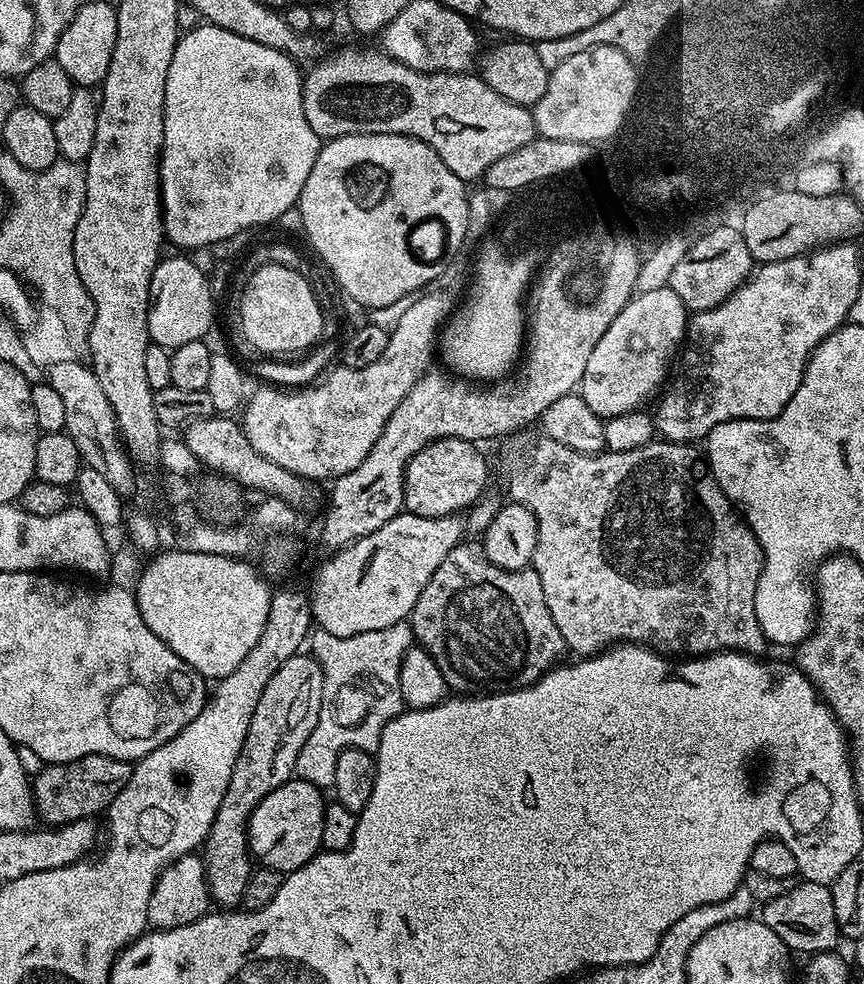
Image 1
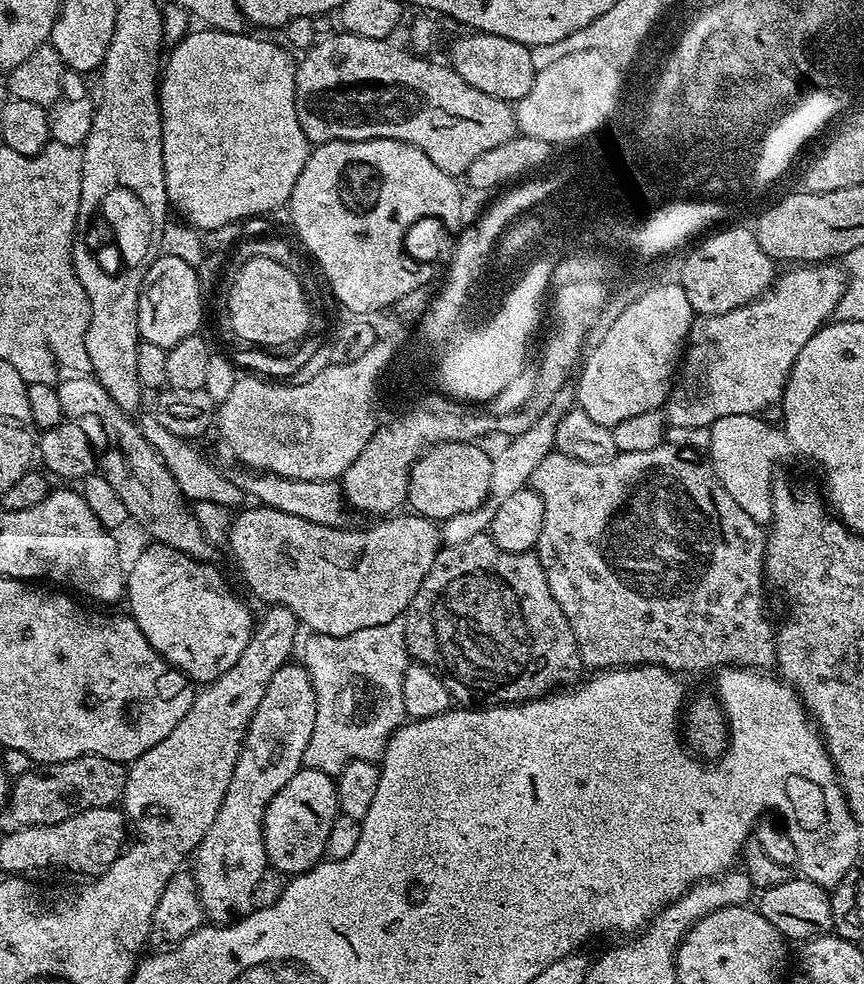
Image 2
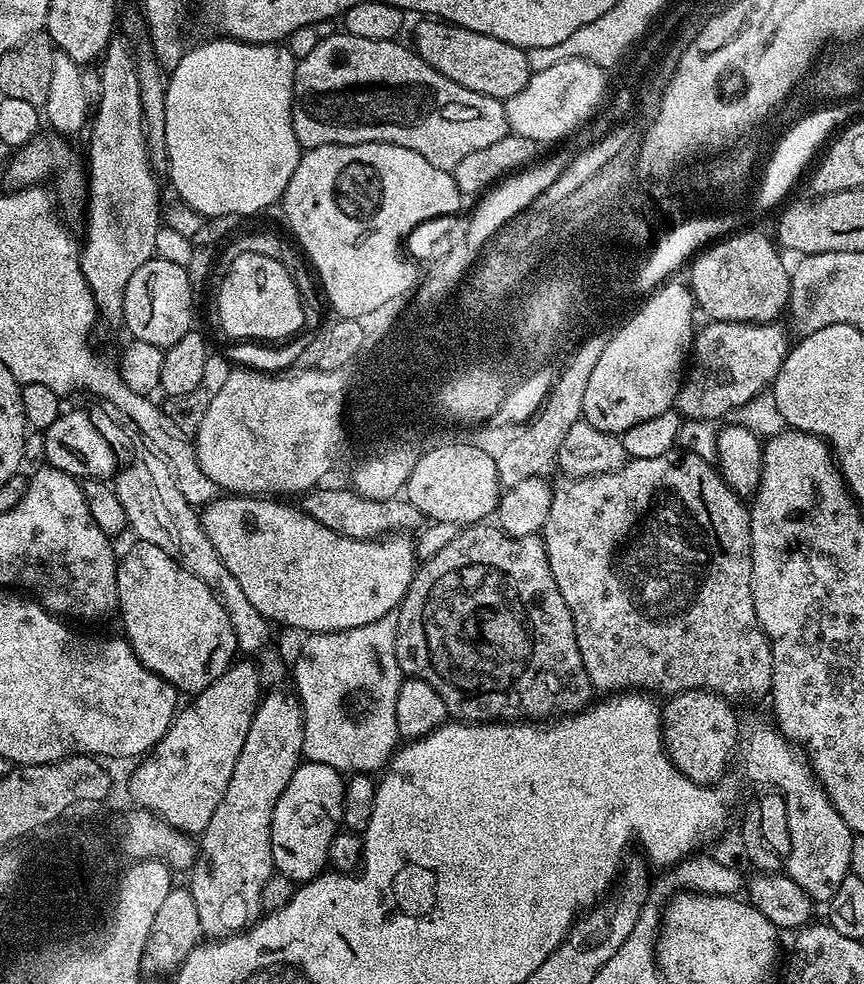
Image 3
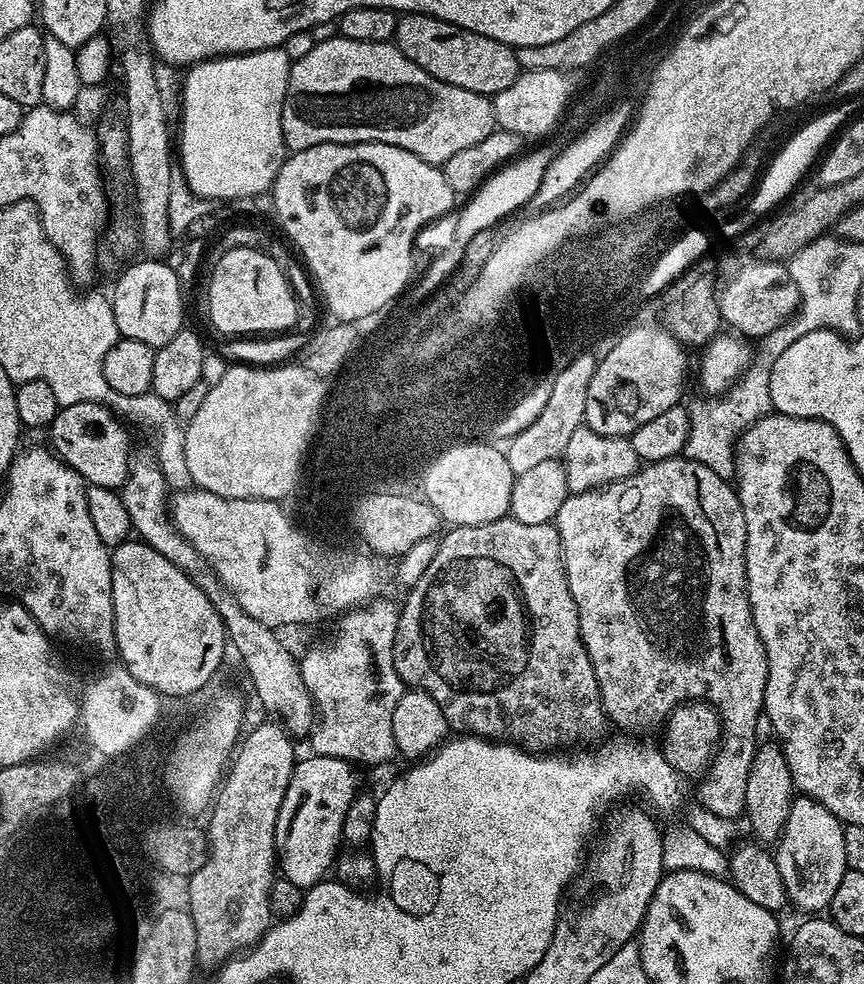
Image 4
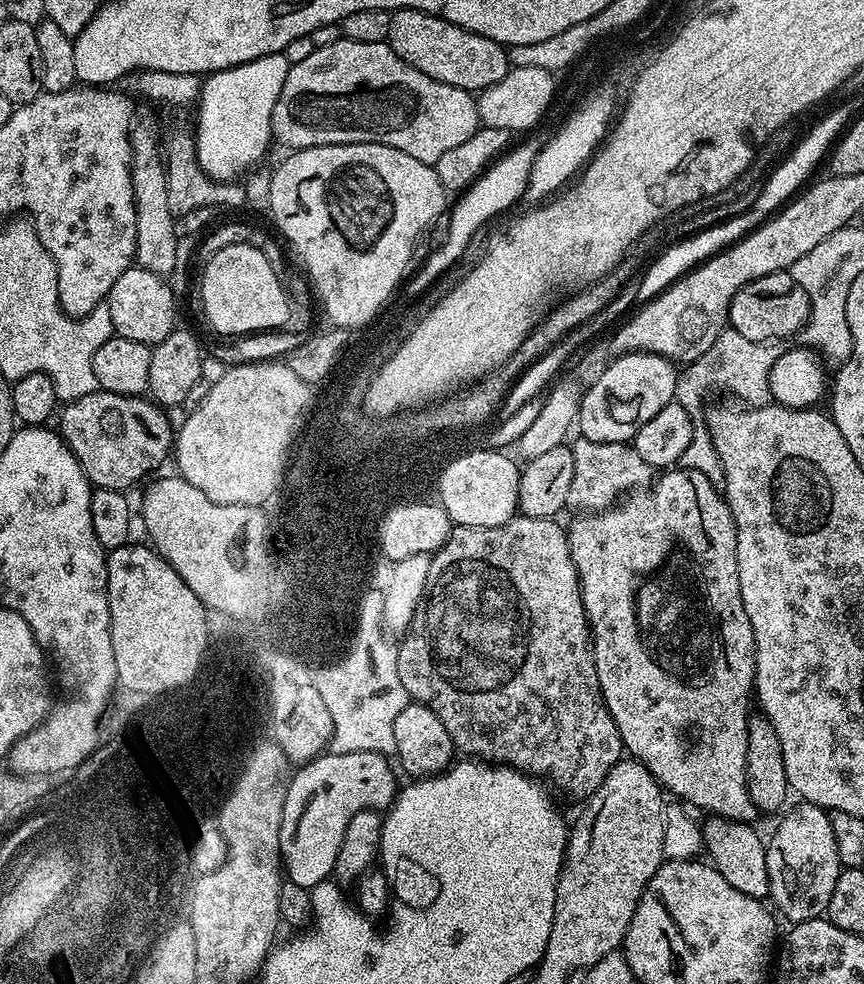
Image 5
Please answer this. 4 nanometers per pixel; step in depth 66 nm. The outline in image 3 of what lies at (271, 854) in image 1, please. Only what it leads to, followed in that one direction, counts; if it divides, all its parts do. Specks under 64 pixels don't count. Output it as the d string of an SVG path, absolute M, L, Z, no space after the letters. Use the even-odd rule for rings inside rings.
M301 762L294 770L272 815L272 866L279 875L307 882L325 871L328 847L342 828L345 783L345 777L330 766Z

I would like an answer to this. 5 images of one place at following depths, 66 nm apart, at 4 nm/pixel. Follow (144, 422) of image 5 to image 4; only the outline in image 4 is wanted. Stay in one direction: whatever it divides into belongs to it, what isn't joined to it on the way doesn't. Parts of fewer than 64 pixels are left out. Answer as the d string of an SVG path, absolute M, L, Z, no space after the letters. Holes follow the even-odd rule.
M78 402L78 406L61 408L54 422L48 425L46 435L51 451L55 452L64 463L70 465L88 486L106 486L121 489L128 477L130 455L128 456L128 432L123 428L121 417L106 404L98 402Z

